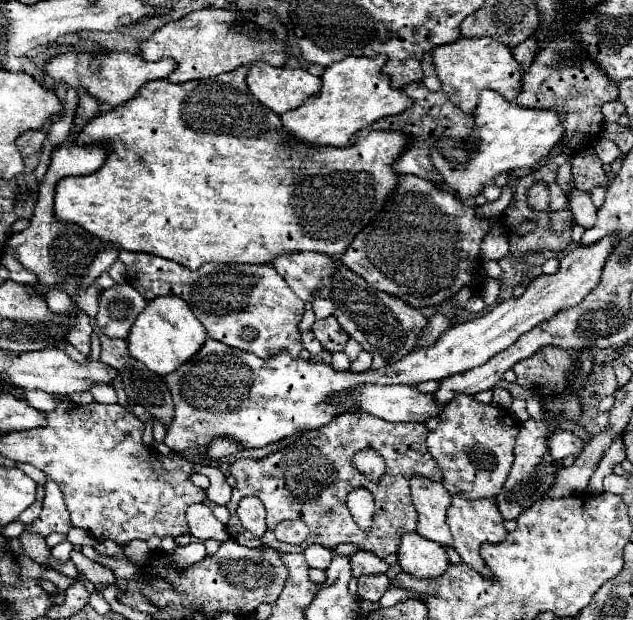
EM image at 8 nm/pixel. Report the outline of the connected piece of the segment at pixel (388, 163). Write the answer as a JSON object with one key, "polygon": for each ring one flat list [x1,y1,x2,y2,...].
{"polygon":[[239,67,231,73,215,75,209,79,201,81,189,81,189,83,171,83,167,79,161,81,151,81,141,87,139,97,133,97,121,107,115,107,109,113,97,115,91,119,85,127,83,133,77,135,77,139,83,143,103,143,109,141,109,157,103,163,99,171,93,175,83,175,83,177,65,177,57,189,55,197,55,213,59,221,71,221,87,229,89,233,101,237,103,241,115,243,121,249,131,249,131,251,143,251,143,253,153,253,163,259,171,259,183,267,189,267,191,271,199,269,203,263,257,263,265,265,271,263,277,255,285,253,297,253,297,251,319,251,325,255,341,255,345,253,347,245,355,239,355,235,373,221,373,215,383,209,389,193,395,189,399,173,393,169,395,161,399,159,399,153,407,149,407,135,391,129,363,129,357,135,357,141,349,147,343,149,331,149,331,147,319,147,319,145,307,145,297,139,293,139,287,129,281,123,281,117,267,109,263,103,259,103,251,91,247,89,245,75,247,67]]}

